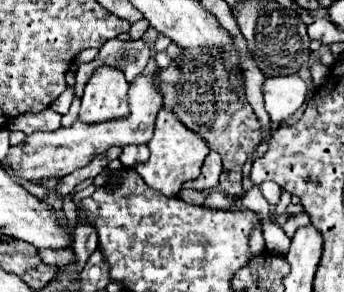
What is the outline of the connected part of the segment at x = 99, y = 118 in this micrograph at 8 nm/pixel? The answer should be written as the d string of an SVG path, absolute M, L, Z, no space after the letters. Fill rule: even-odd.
M100 66L88 80L80 106L82 122L104 122L128 116L128 82L116 66Z

